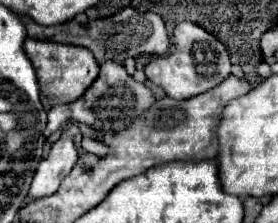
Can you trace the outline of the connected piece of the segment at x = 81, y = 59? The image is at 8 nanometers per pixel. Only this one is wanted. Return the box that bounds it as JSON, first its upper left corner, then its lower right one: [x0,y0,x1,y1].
[23,40,99,108]

